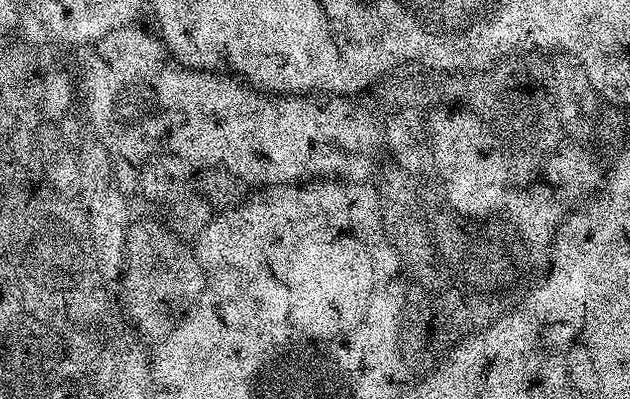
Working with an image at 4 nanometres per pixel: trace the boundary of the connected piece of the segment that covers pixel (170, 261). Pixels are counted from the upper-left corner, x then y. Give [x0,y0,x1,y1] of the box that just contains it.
[123,221,207,339]

